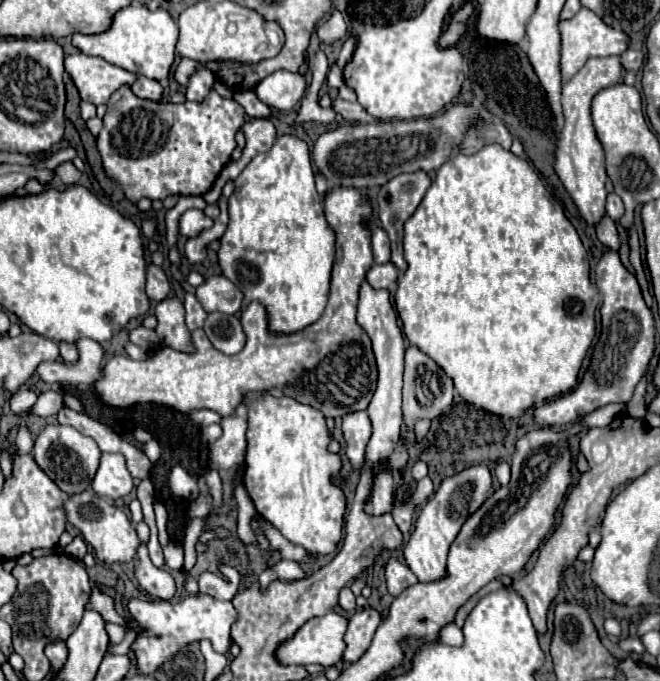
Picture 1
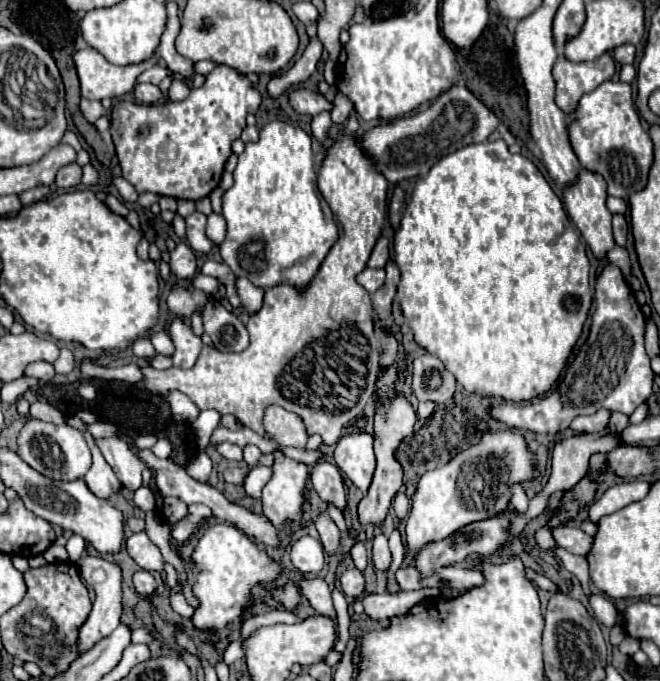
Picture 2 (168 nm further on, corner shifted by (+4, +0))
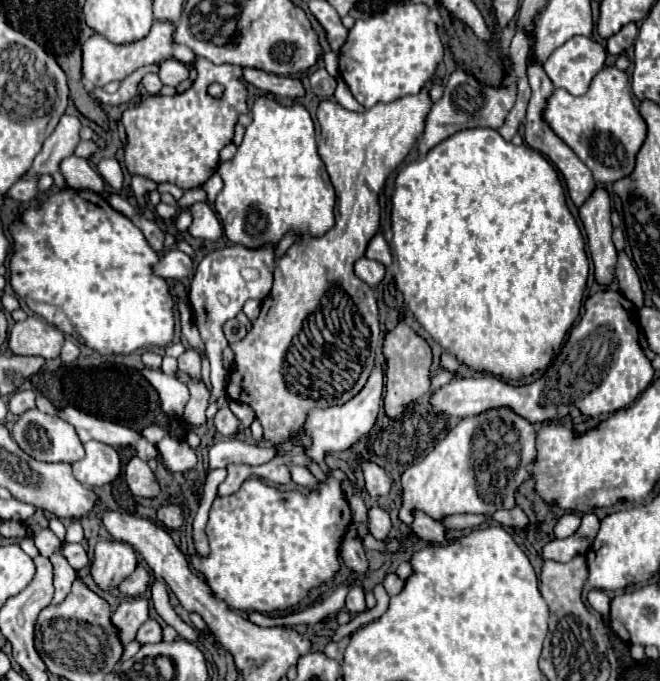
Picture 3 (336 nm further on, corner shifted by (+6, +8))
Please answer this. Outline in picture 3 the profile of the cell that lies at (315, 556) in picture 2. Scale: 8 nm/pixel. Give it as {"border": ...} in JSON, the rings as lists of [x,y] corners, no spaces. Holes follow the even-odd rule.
{"border":[[[250,478],[236,494],[216,496],[206,524],[210,554],[194,554],[190,556],[190,564],[204,576],[212,594],[226,602],[230,610],[264,614],[274,610],[286,610],[298,604],[312,588],[320,586],[322,582],[328,582],[336,574],[340,558],[340,540],[344,538],[344,532],[350,522],[352,514],[338,480],[328,478],[326,484],[320,484],[320,492],[310,492],[304,496],[296,490],[282,494],[266,482]]]}

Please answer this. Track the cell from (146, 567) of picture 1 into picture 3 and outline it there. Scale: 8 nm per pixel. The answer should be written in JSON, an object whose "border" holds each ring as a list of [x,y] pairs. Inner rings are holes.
{"border":[[[138,566],[138,568],[118,586],[118,590],[120,590],[122,594],[126,594],[126,596],[138,598],[138,596],[142,596],[142,594],[148,590],[148,586],[150,586],[150,576],[148,576],[146,568]]]}

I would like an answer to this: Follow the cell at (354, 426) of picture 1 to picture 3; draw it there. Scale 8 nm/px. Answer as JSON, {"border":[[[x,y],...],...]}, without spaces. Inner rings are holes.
{"border":[[[360,456],[358,462],[360,462],[360,470],[364,474],[366,492],[370,496],[374,496],[374,498],[382,496],[382,494],[388,494],[390,492],[390,478],[386,476],[386,472],[378,464],[374,464],[372,460],[368,460],[368,458]]]}

